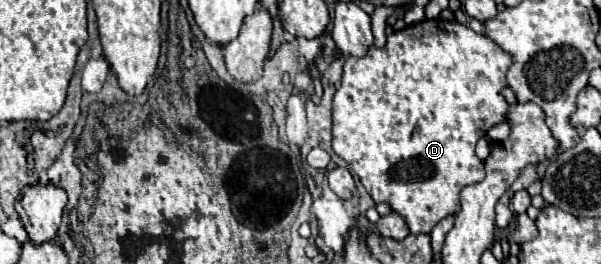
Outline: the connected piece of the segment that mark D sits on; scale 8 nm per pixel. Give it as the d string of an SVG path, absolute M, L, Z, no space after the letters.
M423 20L419 24L407 26L407 28L399 30L399 32L393 32L391 36L387 36L387 44L383 48L371 46L369 52L363 58L349 56L345 60L343 84L335 92L333 114L331 114L331 120L333 120L333 150L335 150L335 154L341 156L349 164L349 170L353 170L359 176L361 184L367 188L367 192L371 194L371 198L375 200L375 204L389 202L391 208L405 218L405 222L407 222L407 226L409 226L409 230L413 234L427 234L427 232L431 232L433 226L441 218L445 218L447 214L455 214L457 210L461 210L461 190L465 186L477 184L477 182L481 182L485 178L485 168L483 168L483 162L475 154L475 144L477 144L477 140L481 136L487 134L487 130L491 126L501 124L503 120L507 120L509 104L505 102L501 90L507 86L505 72L507 72L509 64L511 64L511 58L509 58L507 52L503 52L489 38L475 34L469 26L463 26L459 22Z

